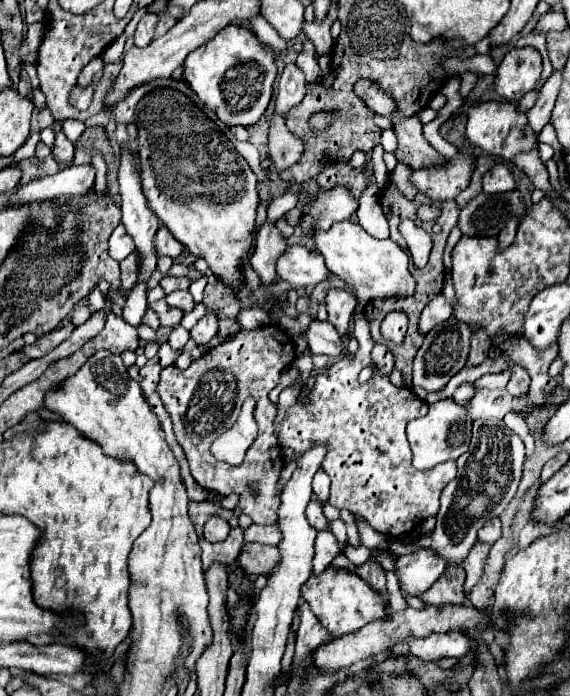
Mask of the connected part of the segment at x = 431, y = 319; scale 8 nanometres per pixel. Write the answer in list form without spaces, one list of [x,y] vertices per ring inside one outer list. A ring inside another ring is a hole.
[[[440,293],[432,299],[432,303],[428,303],[422,311],[422,317],[420,317],[420,331],[428,333],[434,325],[446,321],[448,317],[452,315],[452,305],[446,301],[446,297]]]

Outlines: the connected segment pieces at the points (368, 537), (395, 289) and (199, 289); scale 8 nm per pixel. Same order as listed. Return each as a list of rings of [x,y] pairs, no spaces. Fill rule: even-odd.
[[[358,519],[358,529],[360,529],[360,539],[362,539],[362,545],[366,545],[366,547],[380,547],[380,549],[388,549],[390,547],[390,543],[392,543],[392,539],[388,537],[388,539],[384,539],[384,535],[376,535],[376,531],[372,531],[370,527],[368,527],[368,523],[360,523],[360,519]]]
[[[352,219],[334,223],[328,231],[314,229],[312,239],[316,249],[326,259],[326,267],[356,289],[358,301],[368,303],[376,297],[384,299],[392,295],[404,295],[404,297],[412,295],[414,279],[408,271],[408,255],[392,239],[378,241],[372,235],[368,235],[358,225],[358,221]]]
[[[205,276],[193,281],[189,287],[189,292],[191,293],[195,304],[203,301],[204,289],[208,283],[208,279]]]

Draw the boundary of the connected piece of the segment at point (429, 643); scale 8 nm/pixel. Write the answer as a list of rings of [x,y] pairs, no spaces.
[[[448,631],[448,633],[434,633],[424,639],[406,639],[410,655],[422,659],[426,663],[438,661],[442,657],[462,657],[468,653],[468,635],[462,631]]]

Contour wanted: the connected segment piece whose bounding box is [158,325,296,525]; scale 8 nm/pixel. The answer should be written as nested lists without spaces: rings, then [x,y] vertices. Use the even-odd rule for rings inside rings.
[[[266,325],[252,331],[240,331],[236,337],[224,341],[222,345],[210,349],[204,357],[194,361],[186,371],[180,371],[176,365],[162,369],[158,393],[172,417],[174,433],[178,443],[182,445],[188,465],[192,469],[192,477],[196,483],[216,495],[228,497],[232,493],[240,495],[238,505],[234,507],[234,515],[242,513],[252,517],[256,525],[274,525],[278,521],[278,479],[284,467],[282,449],[278,445],[278,437],[274,431],[276,405],[268,399],[268,393],[278,385],[280,373],[294,361],[294,343],[292,339],[276,325]],[[248,395],[256,399],[256,421],[258,421],[258,437],[248,449],[248,455],[242,465],[232,467],[228,463],[220,463],[212,457],[210,445],[216,435],[222,435],[232,427],[240,415],[240,407]],[[250,483],[256,483],[256,495],[250,493]],[[252,509],[252,511],[238,511]]]

